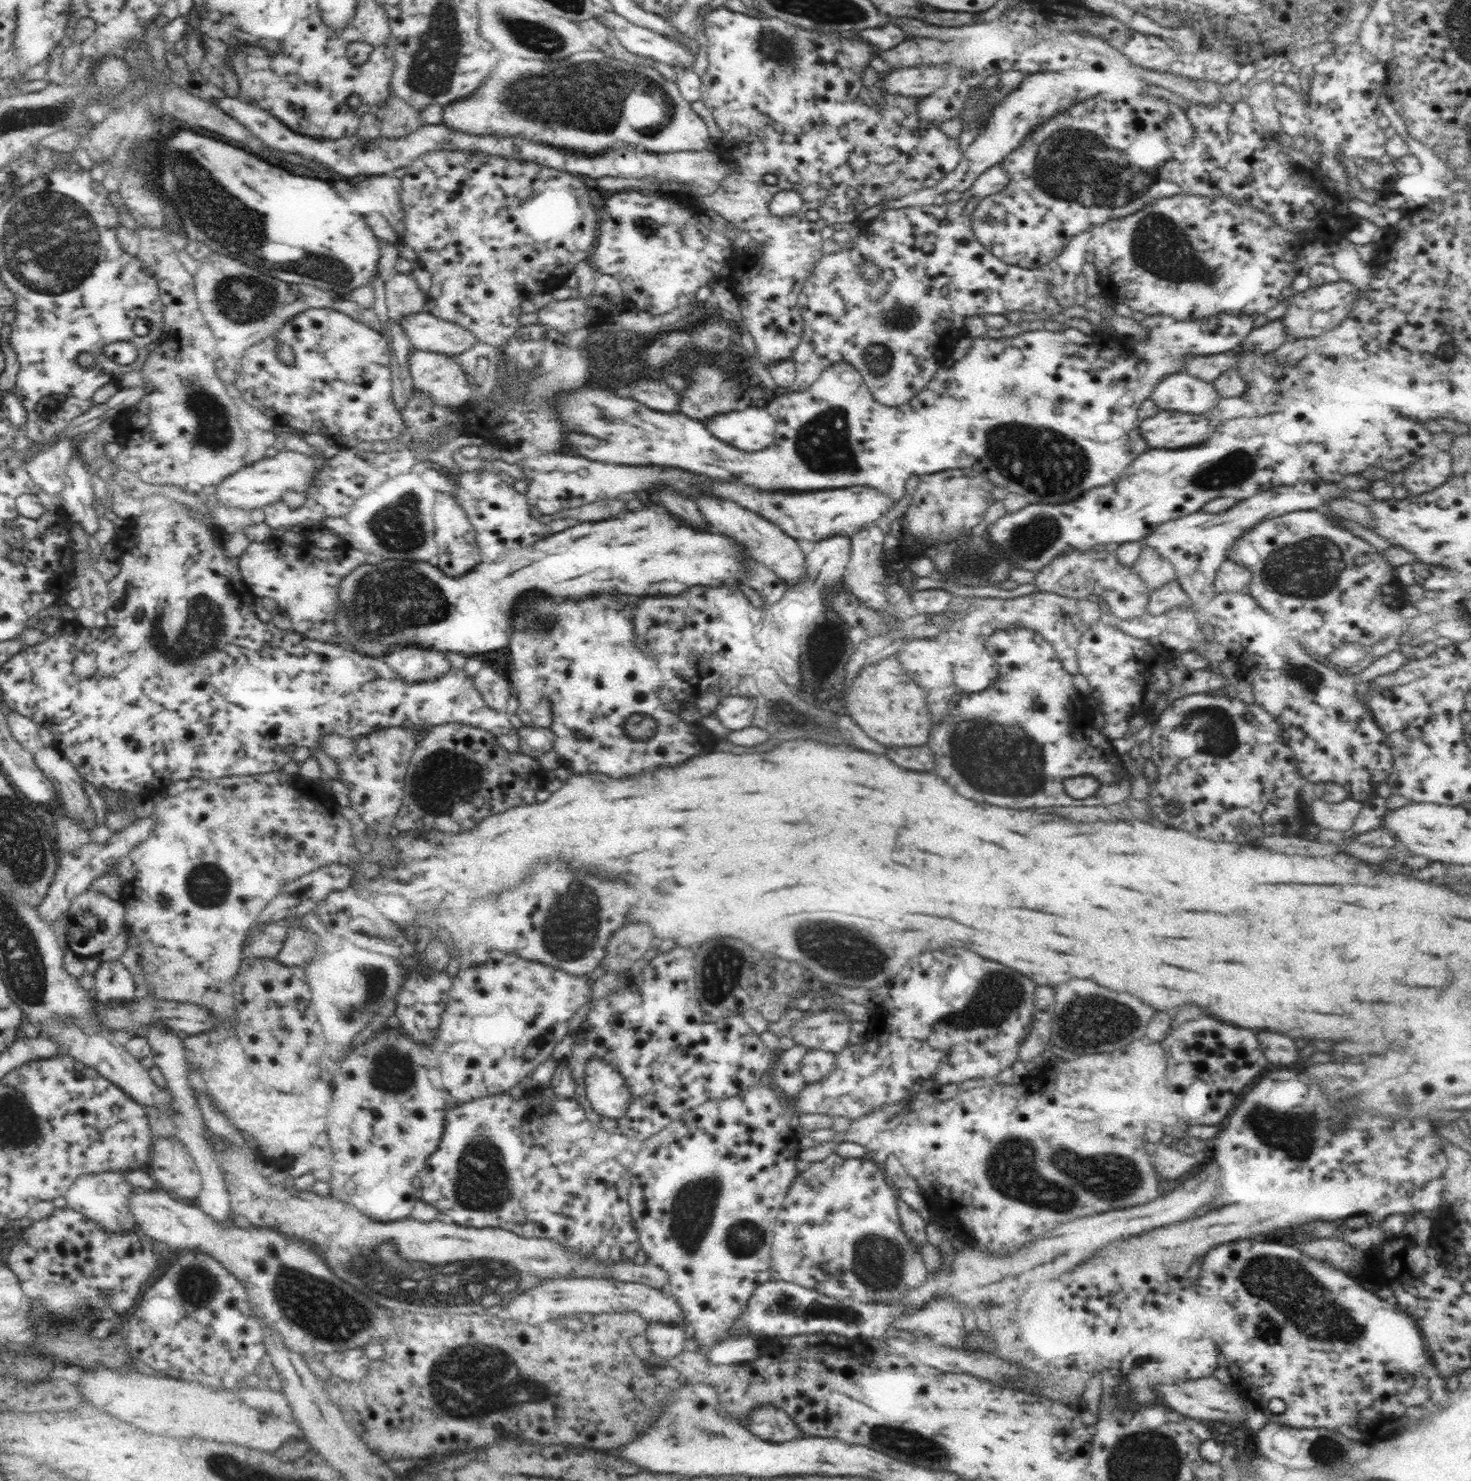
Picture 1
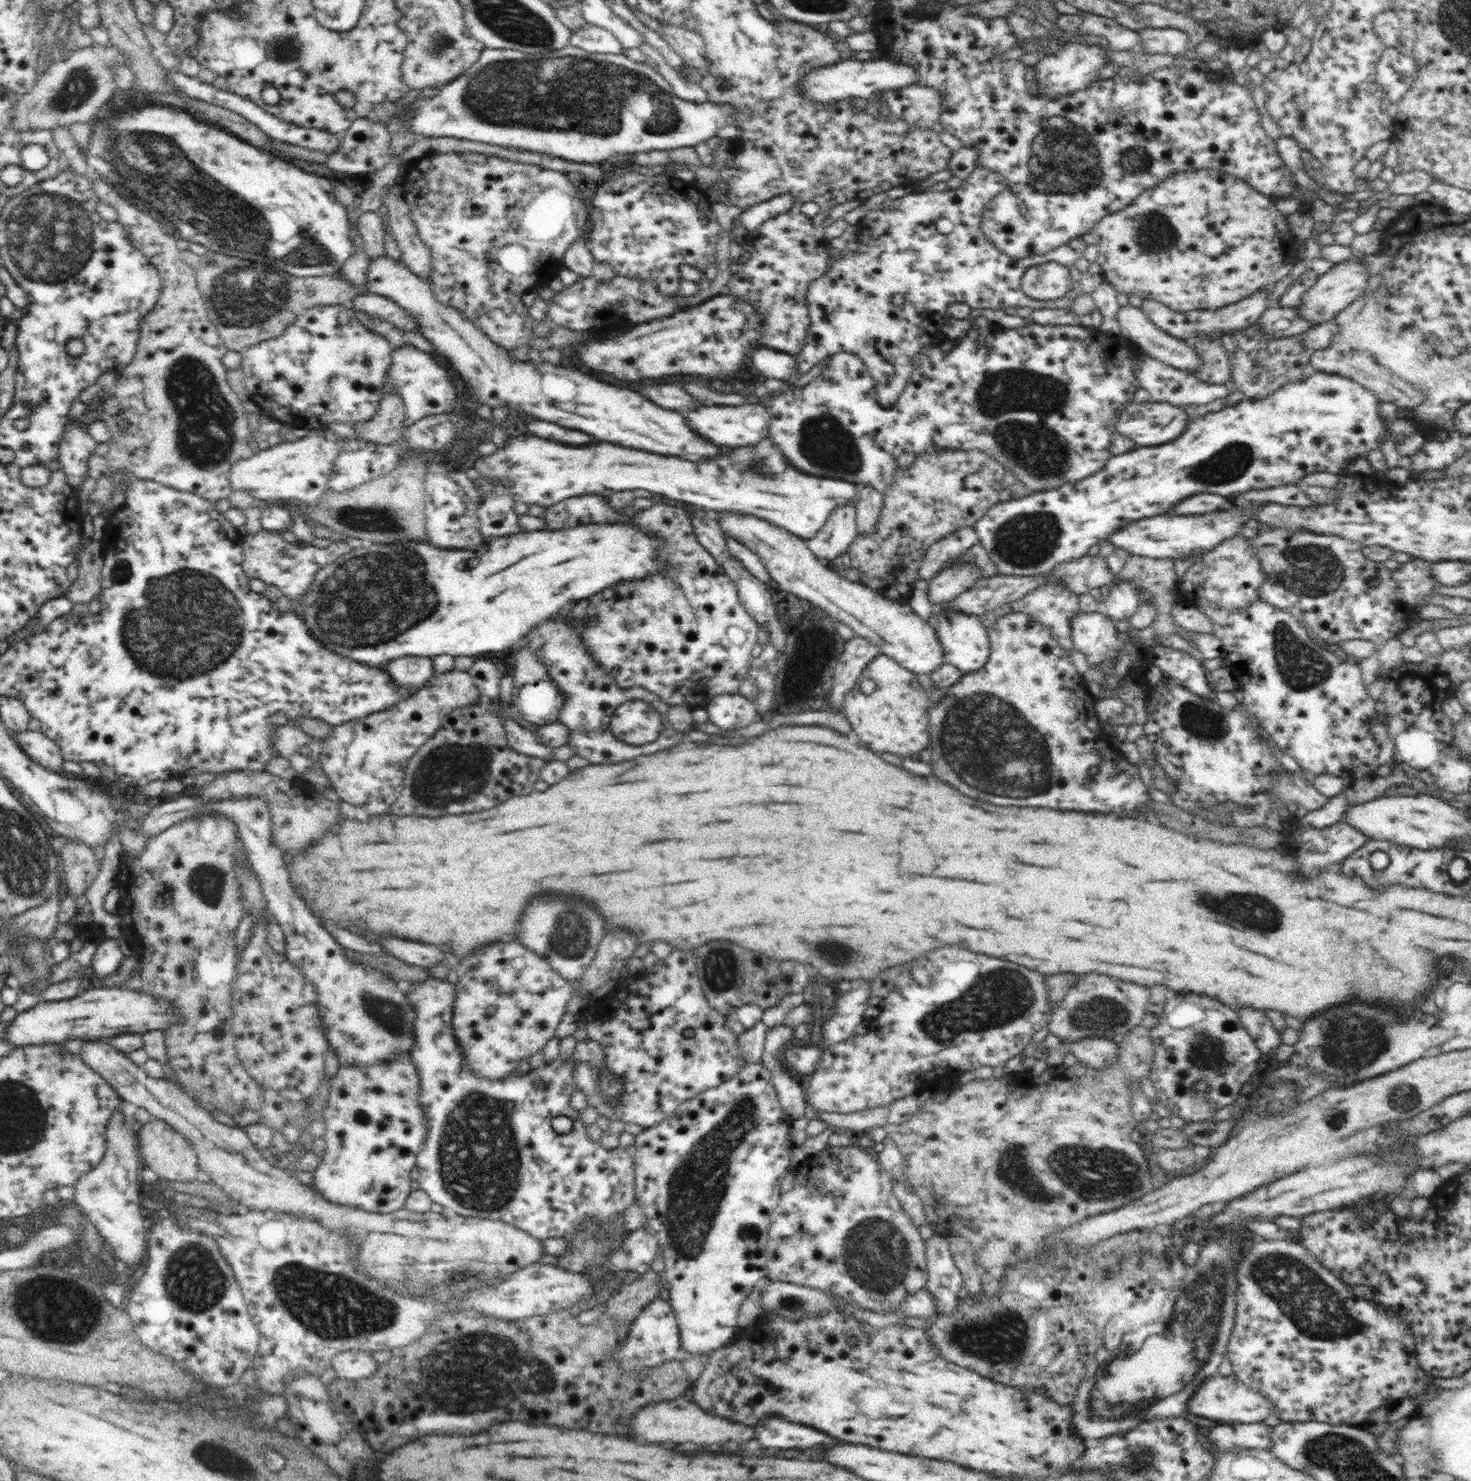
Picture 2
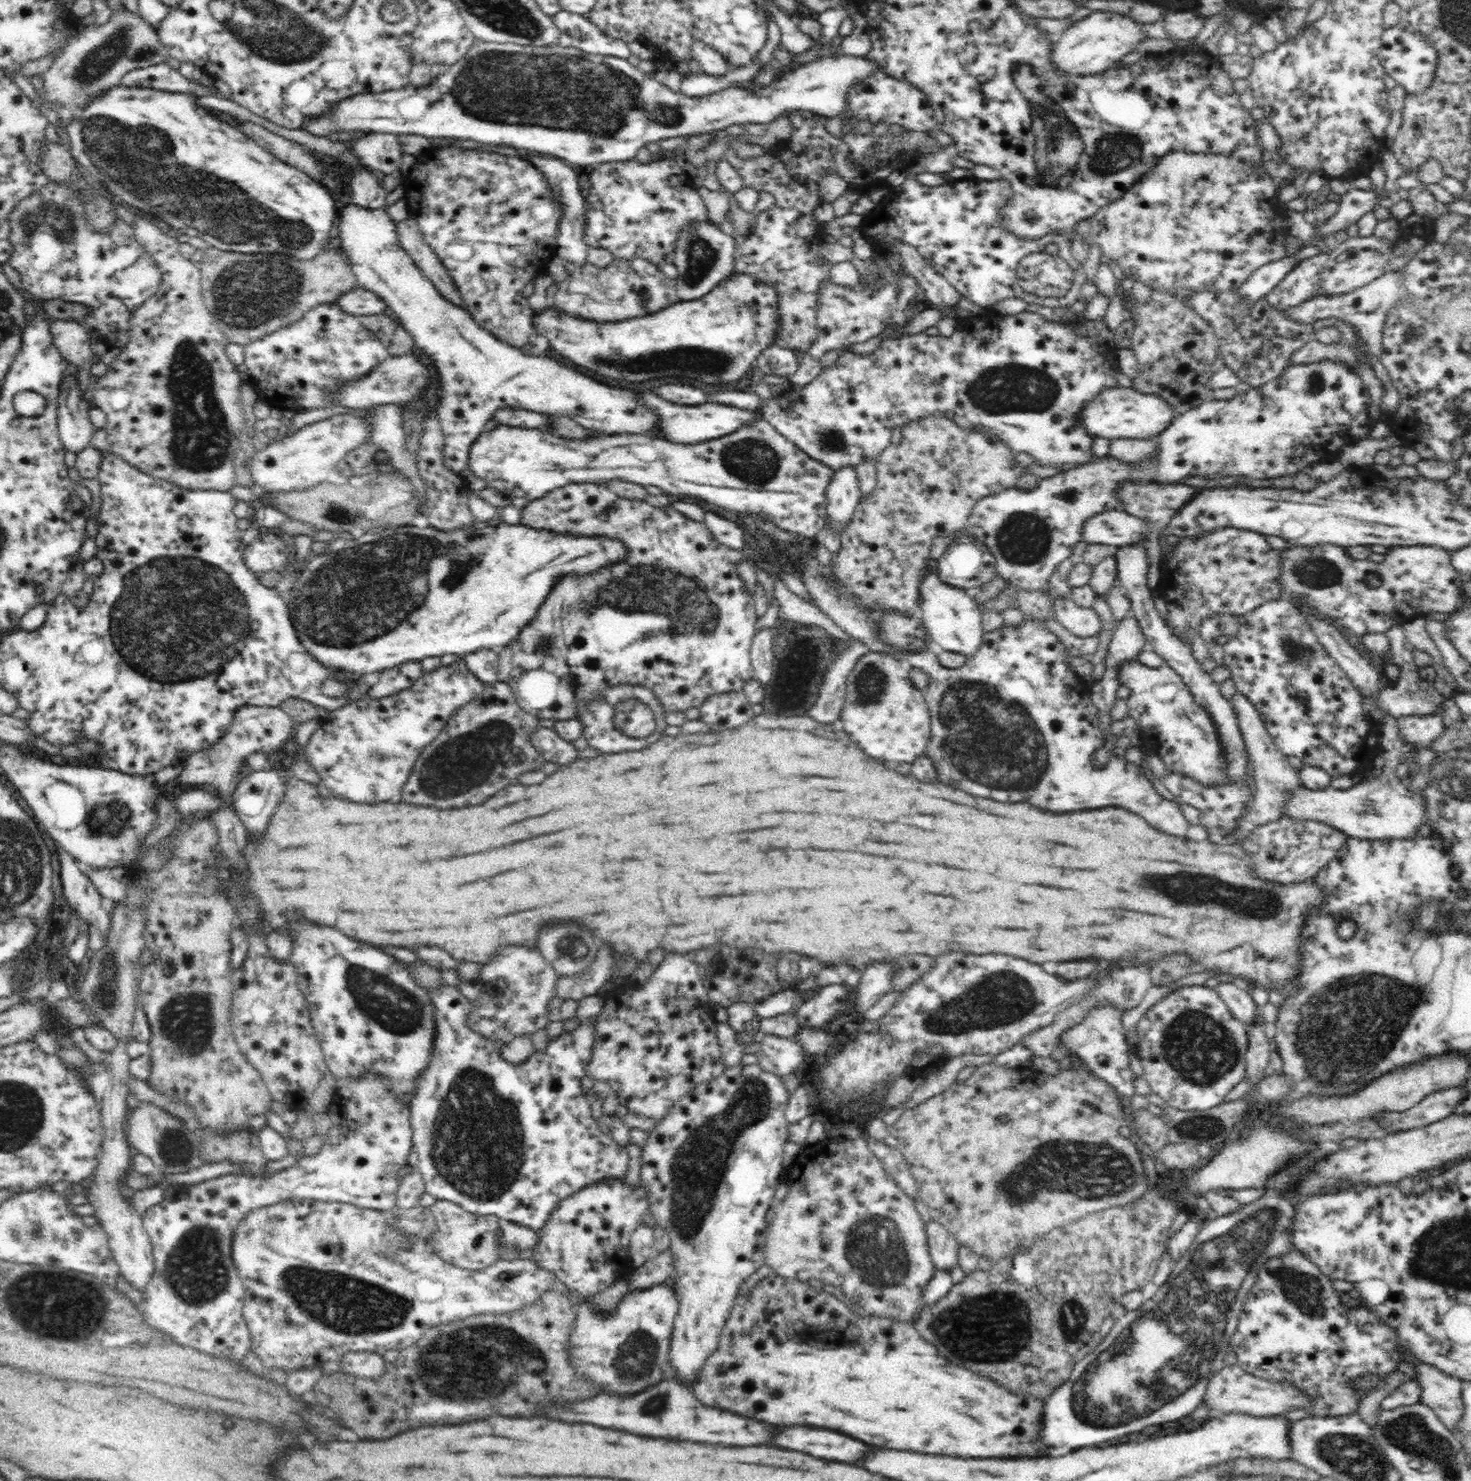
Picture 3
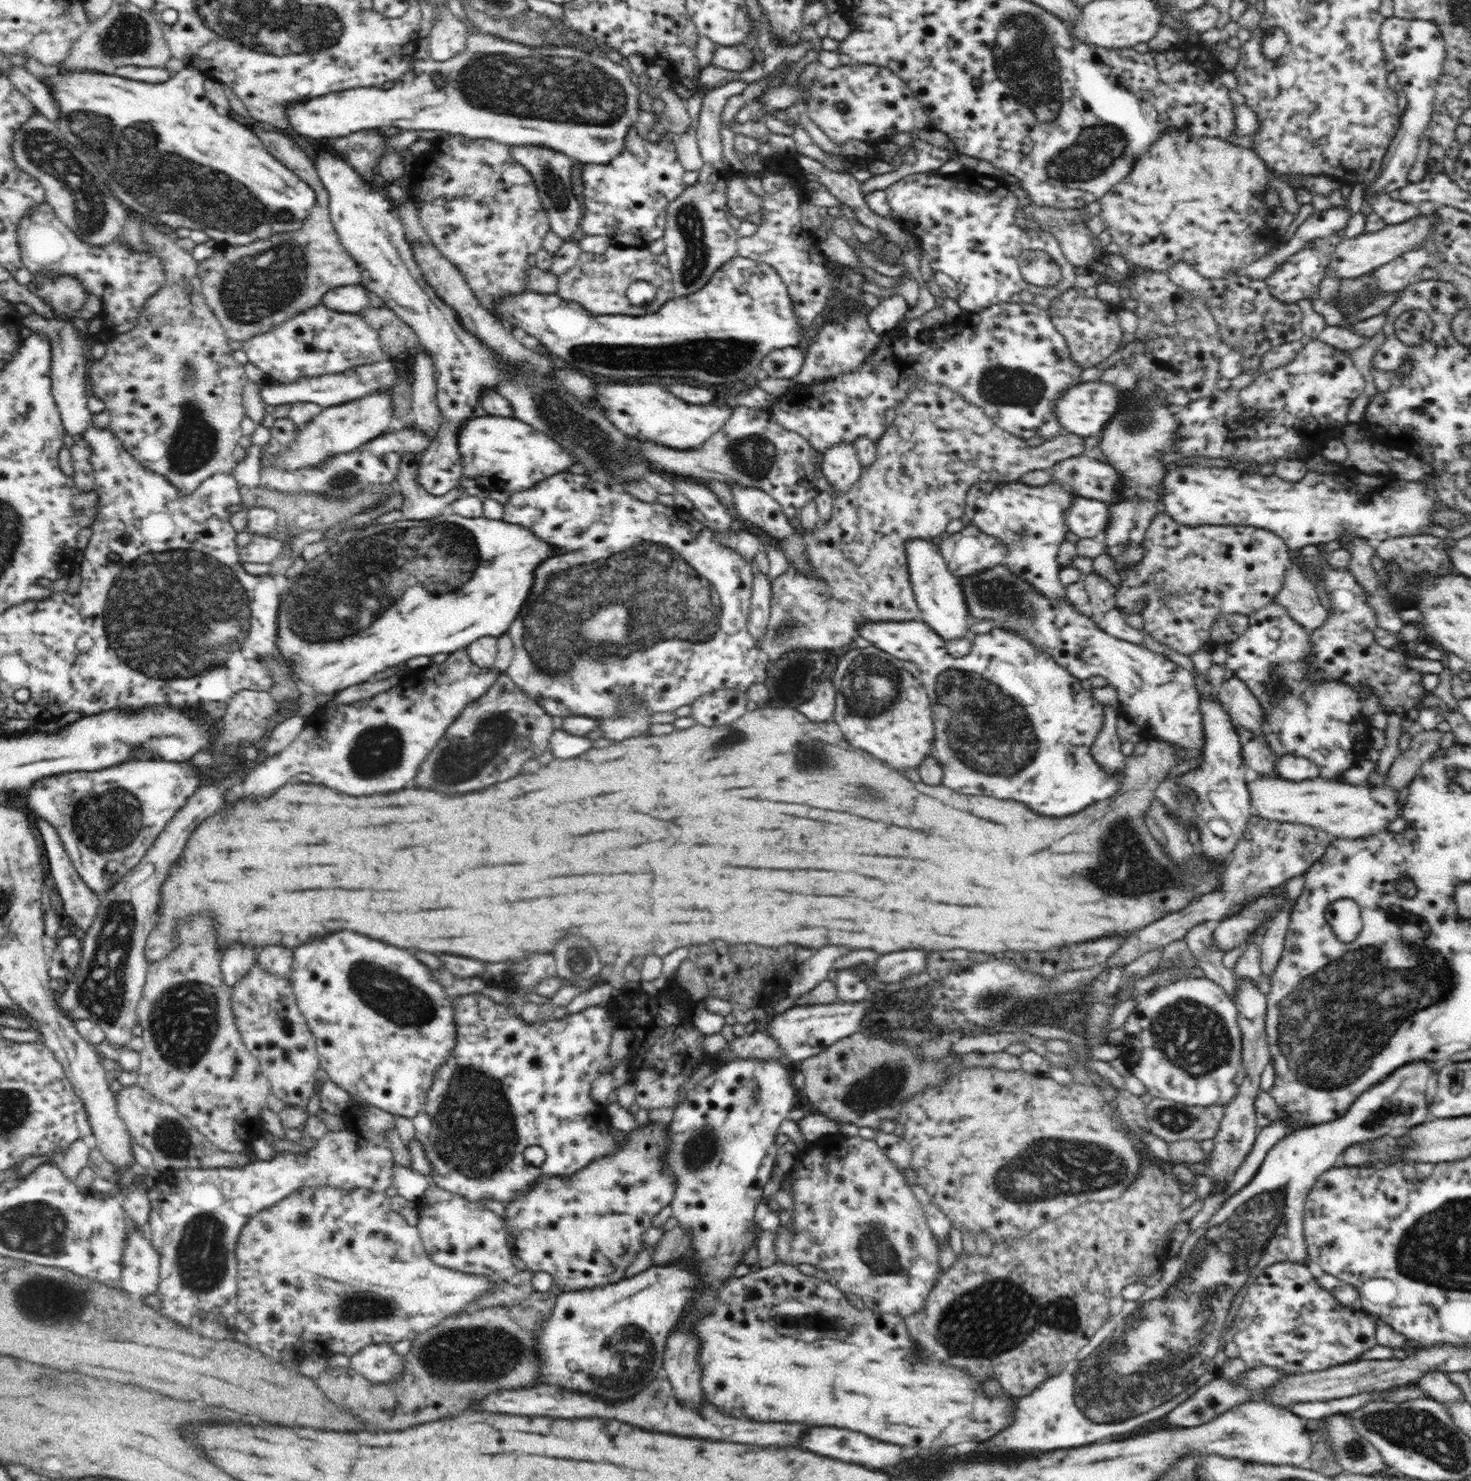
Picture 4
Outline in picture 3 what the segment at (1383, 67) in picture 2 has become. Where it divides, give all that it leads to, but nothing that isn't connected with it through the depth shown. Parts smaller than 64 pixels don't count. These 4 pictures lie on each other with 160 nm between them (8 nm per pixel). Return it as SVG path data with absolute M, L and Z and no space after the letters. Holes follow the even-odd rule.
M1399 24L1392 28L1382 30L1382 48L1380 48L1380 62L1390 78L1396 80L1398 86L1402 86L1408 95L1420 95L1432 82L1437 67L1436 49L1417 32L1406 30Z

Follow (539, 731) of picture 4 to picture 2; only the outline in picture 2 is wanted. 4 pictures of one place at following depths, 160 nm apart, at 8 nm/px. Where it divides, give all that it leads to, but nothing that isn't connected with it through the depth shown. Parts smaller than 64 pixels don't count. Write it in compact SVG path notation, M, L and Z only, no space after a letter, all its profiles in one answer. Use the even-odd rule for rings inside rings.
M481 698L472 705L452 710L432 740L420 746L410 758L400 798L392 804L392 814L466 814L488 810L512 796L534 792L534 784L540 780L540 770L547 760L520 754L508 746L503 727L507 715L517 717L517 712L499 698Z

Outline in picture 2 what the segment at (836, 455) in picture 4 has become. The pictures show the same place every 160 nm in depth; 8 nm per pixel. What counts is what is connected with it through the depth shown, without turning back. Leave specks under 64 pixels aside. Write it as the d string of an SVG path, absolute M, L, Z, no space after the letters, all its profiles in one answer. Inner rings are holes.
M854 504L838 506L814 538L805 540L812 554L830 567L847 559L848 548L858 534Z

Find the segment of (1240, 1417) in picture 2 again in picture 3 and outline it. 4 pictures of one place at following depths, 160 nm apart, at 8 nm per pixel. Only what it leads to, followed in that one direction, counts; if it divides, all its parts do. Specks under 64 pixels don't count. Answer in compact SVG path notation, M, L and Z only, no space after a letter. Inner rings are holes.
M1224 1365L1216 1374L1212 1375L1212 1382L1208 1382L1203 1402L1207 1408L1214 1408L1222 1414L1238 1412L1249 1414L1258 1418L1268 1418L1282 1415L1296 1408L1304 1409L1309 1405L1311 1398L1305 1392L1298 1390L1291 1382L1276 1382L1275 1380L1264 1380L1244 1372L1240 1366Z

